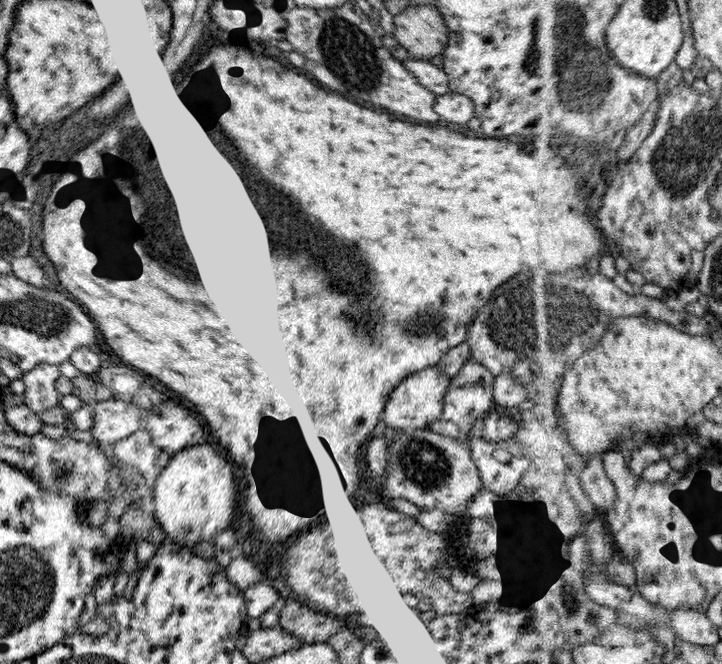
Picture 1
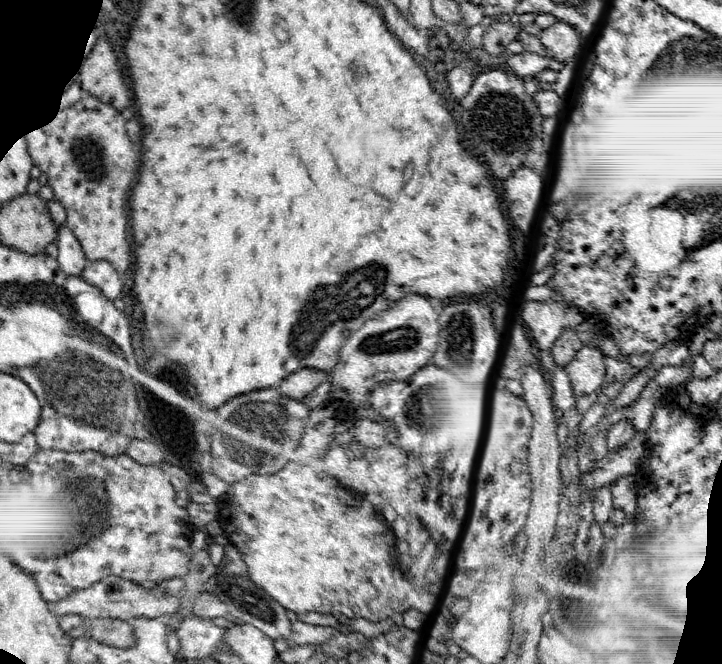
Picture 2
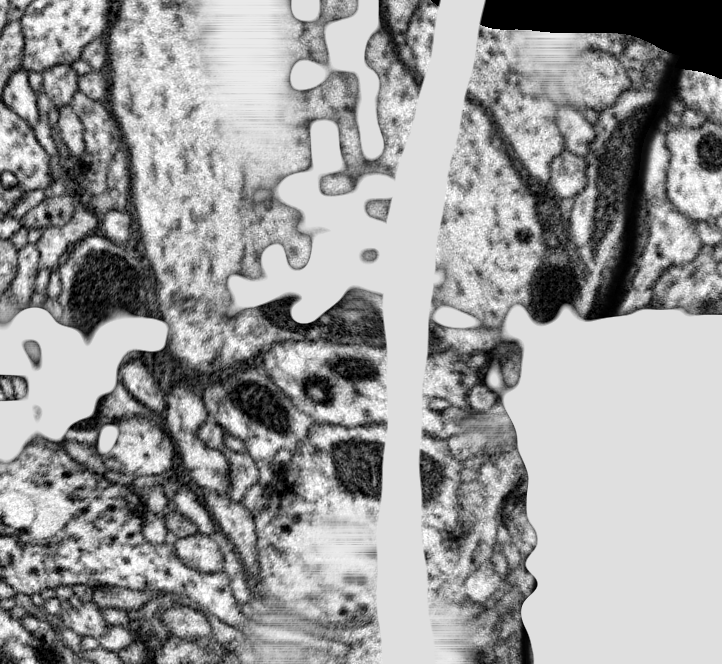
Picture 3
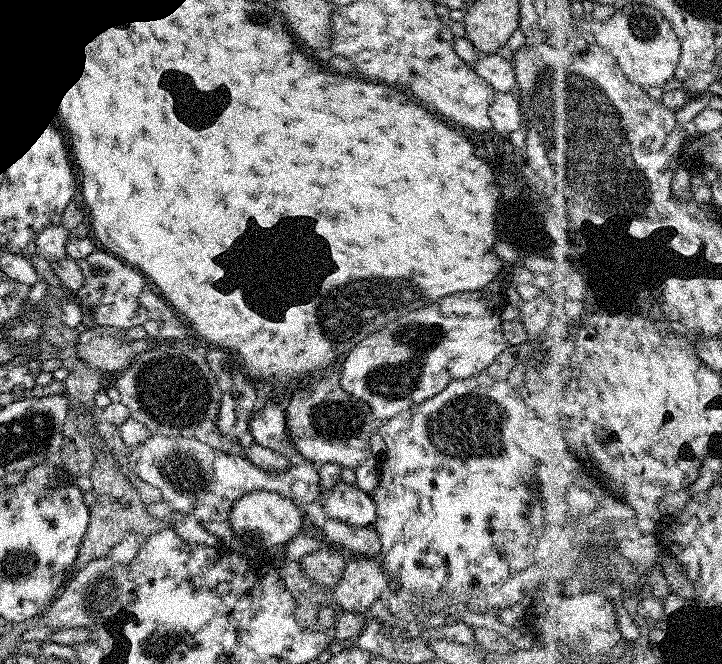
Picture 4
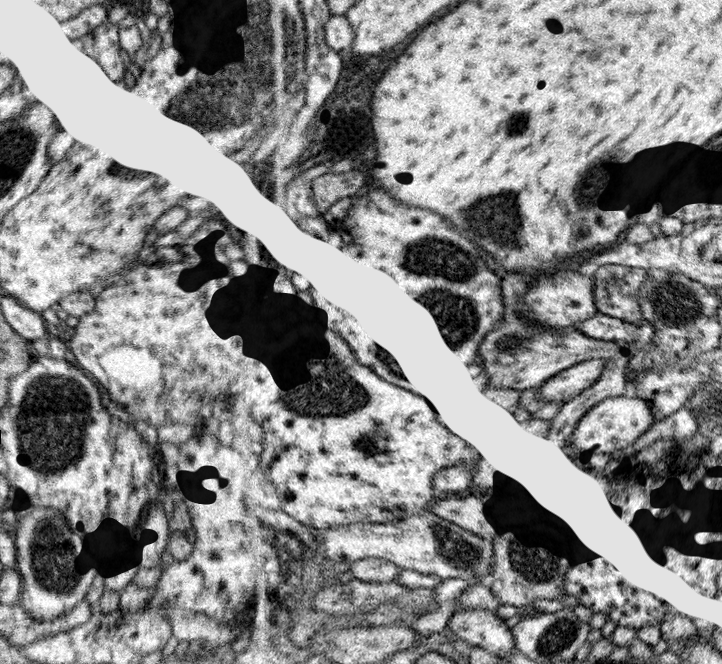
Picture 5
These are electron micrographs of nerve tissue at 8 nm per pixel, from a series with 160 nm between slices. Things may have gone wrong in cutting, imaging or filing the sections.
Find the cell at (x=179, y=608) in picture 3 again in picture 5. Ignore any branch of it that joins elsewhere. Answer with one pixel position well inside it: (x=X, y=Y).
(x=533, y=560)

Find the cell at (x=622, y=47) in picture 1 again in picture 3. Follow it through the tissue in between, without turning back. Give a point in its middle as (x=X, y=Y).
(x=706, y=173)

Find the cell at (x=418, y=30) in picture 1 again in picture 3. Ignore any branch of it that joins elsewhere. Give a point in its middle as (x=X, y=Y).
(x=594, y=79)

